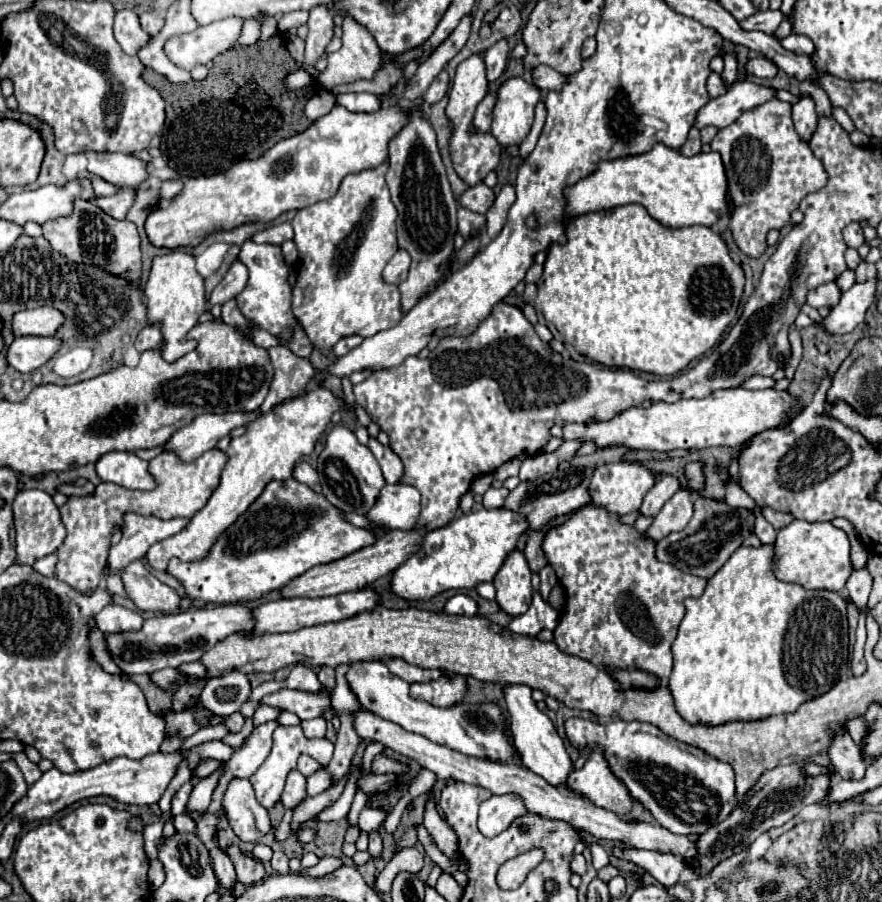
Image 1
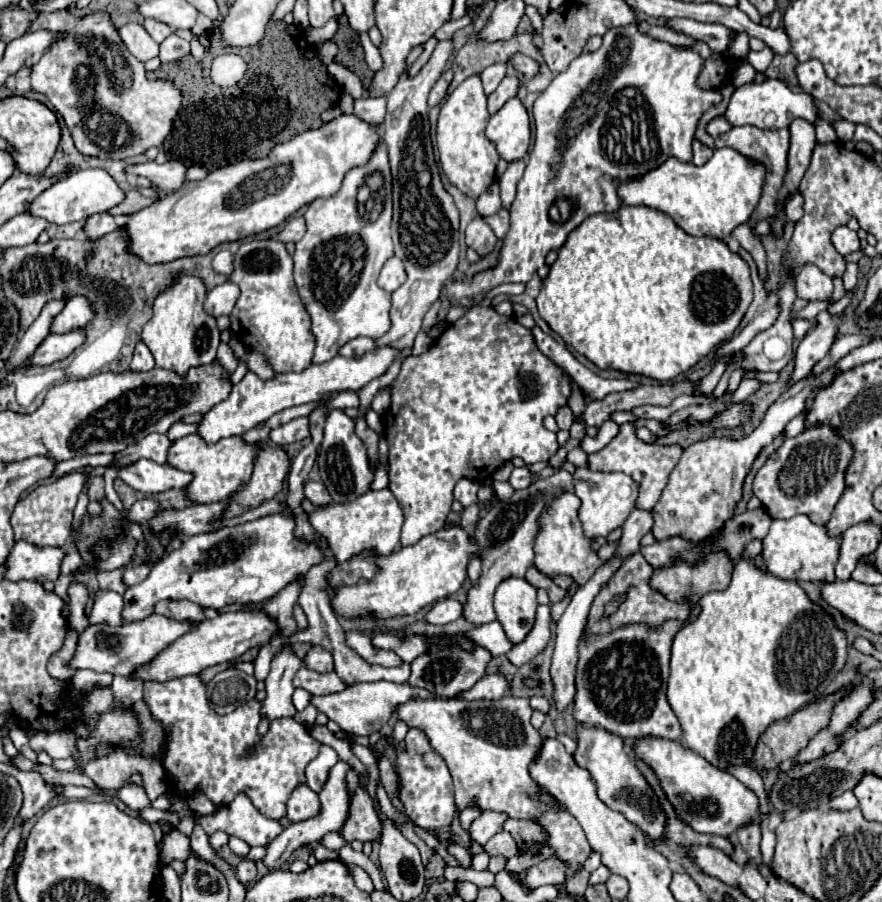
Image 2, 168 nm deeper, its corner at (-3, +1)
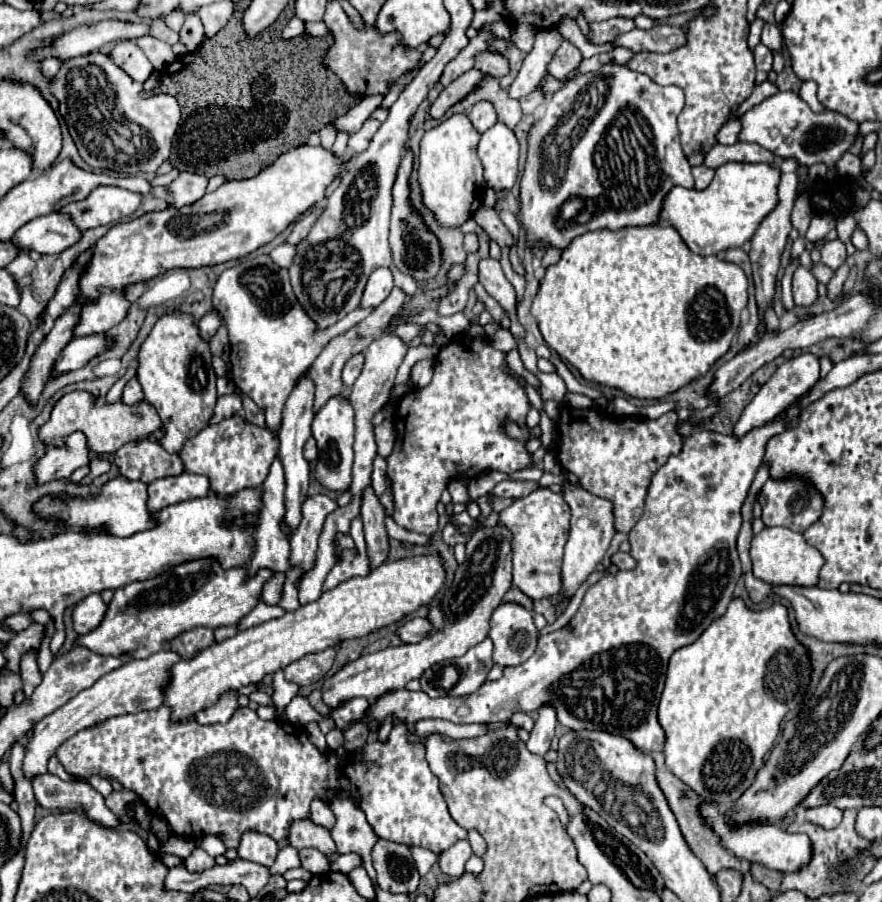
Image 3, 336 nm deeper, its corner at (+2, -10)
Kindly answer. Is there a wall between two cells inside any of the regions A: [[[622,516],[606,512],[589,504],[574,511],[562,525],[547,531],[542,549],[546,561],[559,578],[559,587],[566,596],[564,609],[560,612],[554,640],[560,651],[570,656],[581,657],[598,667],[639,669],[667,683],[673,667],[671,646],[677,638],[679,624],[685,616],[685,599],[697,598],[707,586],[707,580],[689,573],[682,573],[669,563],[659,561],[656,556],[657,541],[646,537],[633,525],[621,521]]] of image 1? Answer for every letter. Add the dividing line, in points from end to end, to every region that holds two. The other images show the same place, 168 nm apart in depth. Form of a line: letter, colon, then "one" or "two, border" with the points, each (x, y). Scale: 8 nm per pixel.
A: one

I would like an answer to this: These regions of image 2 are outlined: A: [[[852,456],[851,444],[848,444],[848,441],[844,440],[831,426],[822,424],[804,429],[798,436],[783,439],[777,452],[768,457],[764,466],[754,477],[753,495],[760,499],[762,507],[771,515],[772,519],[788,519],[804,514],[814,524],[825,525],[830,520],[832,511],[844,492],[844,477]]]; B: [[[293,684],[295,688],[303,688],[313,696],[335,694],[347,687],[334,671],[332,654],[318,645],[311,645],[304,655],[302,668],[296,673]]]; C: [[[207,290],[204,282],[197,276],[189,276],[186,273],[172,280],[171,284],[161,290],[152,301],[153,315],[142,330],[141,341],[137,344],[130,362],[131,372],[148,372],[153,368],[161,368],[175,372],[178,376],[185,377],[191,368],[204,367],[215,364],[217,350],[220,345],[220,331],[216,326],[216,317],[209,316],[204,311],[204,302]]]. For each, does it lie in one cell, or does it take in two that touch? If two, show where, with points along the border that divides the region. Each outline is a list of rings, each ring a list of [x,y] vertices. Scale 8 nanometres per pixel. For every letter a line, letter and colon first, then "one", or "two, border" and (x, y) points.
A: one
B: two, border (303, 665), (318, 672), (333, 671)
C: two, border (140, 341), (147, 347), (155, 366)

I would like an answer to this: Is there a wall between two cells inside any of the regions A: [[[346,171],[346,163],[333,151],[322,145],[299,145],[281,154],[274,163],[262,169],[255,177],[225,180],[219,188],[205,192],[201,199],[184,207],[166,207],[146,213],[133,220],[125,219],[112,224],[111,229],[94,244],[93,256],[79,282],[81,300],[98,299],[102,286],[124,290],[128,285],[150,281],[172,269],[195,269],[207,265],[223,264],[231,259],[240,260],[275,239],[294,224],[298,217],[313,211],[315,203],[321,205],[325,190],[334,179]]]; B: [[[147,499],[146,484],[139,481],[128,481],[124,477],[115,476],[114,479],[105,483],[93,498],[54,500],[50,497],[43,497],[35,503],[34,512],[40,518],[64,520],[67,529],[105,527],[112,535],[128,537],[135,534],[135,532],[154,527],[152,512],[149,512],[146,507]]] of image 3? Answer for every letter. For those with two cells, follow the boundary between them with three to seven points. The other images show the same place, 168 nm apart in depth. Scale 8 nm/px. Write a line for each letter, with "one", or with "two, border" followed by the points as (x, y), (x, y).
A: one
B: one

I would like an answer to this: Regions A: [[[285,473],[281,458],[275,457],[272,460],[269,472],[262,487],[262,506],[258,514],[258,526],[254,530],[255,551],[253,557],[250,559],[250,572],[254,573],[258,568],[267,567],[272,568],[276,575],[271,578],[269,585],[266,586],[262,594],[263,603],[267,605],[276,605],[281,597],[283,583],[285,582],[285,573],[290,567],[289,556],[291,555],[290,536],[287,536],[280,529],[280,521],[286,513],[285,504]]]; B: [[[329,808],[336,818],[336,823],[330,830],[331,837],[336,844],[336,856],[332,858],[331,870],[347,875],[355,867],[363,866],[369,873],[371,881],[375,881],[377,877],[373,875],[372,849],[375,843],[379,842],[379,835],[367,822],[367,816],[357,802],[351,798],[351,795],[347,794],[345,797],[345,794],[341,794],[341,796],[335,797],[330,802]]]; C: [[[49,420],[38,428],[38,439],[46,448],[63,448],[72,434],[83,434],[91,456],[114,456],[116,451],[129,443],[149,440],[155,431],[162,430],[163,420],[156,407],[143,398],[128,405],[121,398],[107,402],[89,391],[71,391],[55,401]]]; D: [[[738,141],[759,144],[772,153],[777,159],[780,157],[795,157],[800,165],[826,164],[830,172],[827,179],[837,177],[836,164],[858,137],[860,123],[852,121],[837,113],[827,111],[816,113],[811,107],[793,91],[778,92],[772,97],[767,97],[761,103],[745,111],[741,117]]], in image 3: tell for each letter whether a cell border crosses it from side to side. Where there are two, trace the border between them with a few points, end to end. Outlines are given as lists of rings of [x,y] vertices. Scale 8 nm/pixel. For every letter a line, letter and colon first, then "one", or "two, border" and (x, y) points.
A: one
B: two, border (336, 854), (354, 852), (359, 857), (362, 865)
C: one
D: one

